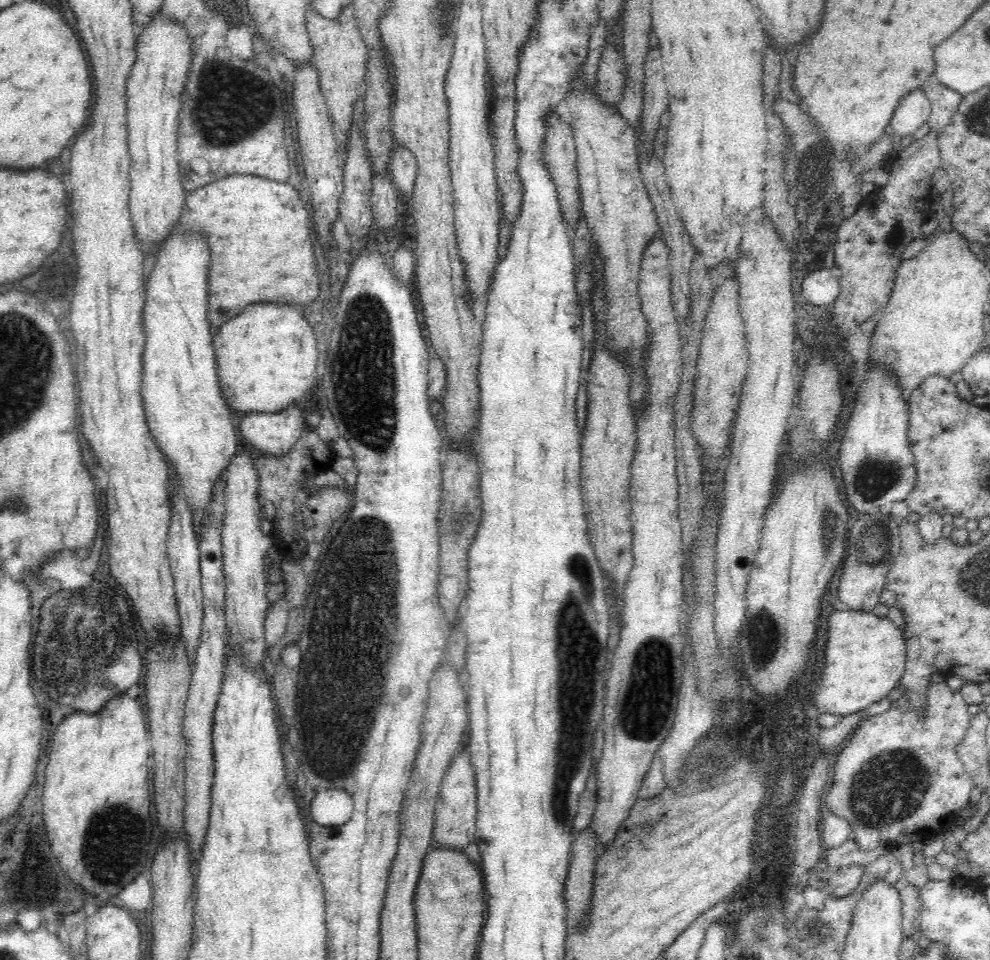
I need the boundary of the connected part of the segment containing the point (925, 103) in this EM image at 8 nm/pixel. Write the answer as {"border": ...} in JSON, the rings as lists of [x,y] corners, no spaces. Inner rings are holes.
{"border":[[[923,87],[911,90],[896,105],[895,112],[891,116],[889,125],[894,131],[894,137],[898,141],[900,138],[911,135],[926,124],[930,116],[930,101],[924,93]]]}

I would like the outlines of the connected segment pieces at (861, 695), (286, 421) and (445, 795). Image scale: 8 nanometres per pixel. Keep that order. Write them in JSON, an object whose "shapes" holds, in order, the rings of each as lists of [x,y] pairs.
{"shapes":[[[[850,609],[832,612],[822,680],[812,693],[814,705],[826,713],[844,716],[886,698],[904,676],[906,642],[902,630],[887,617]]],[[[297,405],[288,406],[286,410],[280,410],[274,414],[252,413],[237,416],[237,429],[240,432],[243,443],[256,448],[260,453],[284,456],[291,450],[294,443],[300,439],[307,428],[304,422],[306,414]]],[[[465,744],[458,756],[449,763],[448,770],[440,785],[440,794],[435,804],[435,823],[433,826],[433,841],[436,846],[450,848],[450,851],[463,852],[471,843],[475,843],[477,819],[477,794],[475,774],[470,755]]]]}

